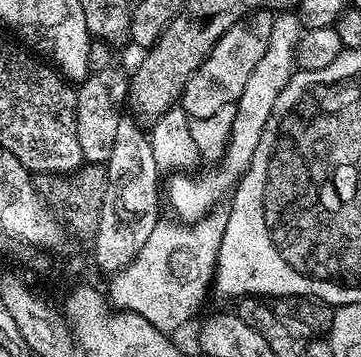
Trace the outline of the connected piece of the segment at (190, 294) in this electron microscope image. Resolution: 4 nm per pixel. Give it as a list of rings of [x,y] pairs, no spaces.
[[[218,211],[190,223],[160,220],[132,263],[113,275],[108,291],[111,305],[142,316],[167,334],[174,334],[182,327],[201,308],[213,285],[215,264],[227,225],[225,213]]]

